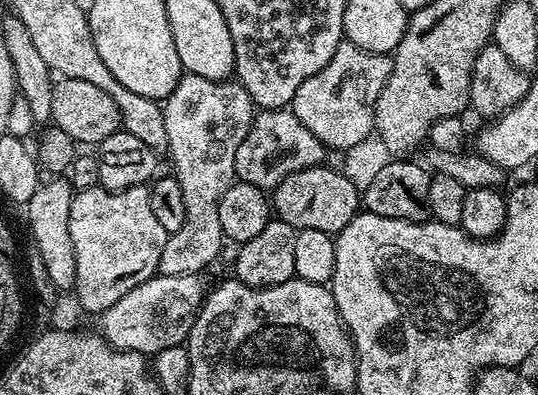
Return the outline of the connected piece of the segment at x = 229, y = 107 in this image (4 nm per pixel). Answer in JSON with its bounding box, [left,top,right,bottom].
[158,73,256,275]

